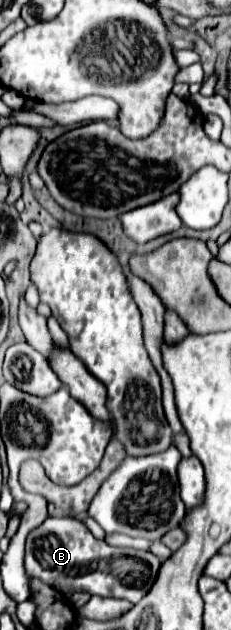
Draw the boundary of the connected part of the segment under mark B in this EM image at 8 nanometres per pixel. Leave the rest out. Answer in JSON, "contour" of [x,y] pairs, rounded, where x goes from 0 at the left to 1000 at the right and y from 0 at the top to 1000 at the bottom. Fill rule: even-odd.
{"contour":[[[208,821],[165,840],[130,843],[113,852],[113,884],[104,884],[113,910],[242,932],[286,948],[303,948],[329,938],[381,938],[390,944],[545,951],[589,960],[658,935],[693,897],[701,897],[693,887],[684,887],[684,900],[658,897],[649,875],[511,871],[511,868],[476,868],[450,859],[407,856],[407,849],[381,843],[381,837],[355,827],[303,821],[277,824]],[[537,884],[545,884],[545,903],[537,903],[545,910],[528,916],[511,900],[519,894],[502,890]]]}

